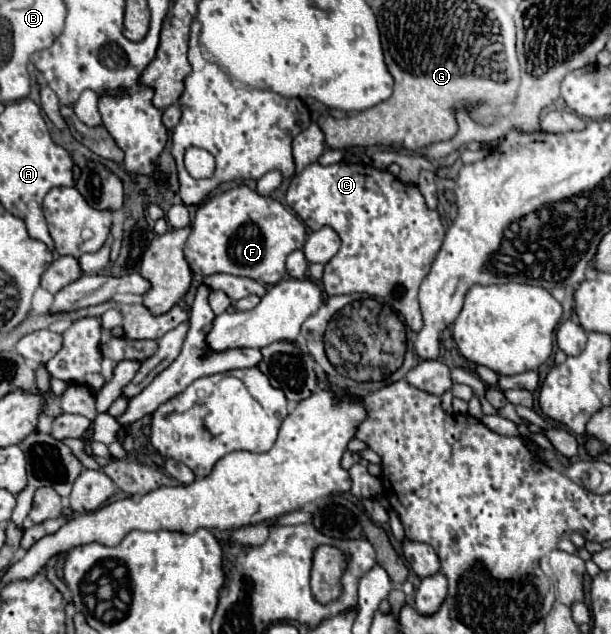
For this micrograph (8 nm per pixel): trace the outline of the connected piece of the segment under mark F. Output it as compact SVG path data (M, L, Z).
M240 184L210 196L198 206L192 220L192 234L184 246L184 256L196 278L224 272L272 286L286 274L286 256L304 248L304 242L306 228L292 212L288 212L278 200Z

